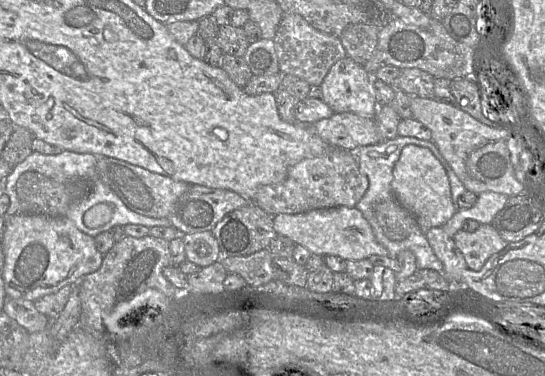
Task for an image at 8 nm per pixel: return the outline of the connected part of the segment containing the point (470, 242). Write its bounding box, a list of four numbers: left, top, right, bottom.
[453,224,508,271]

